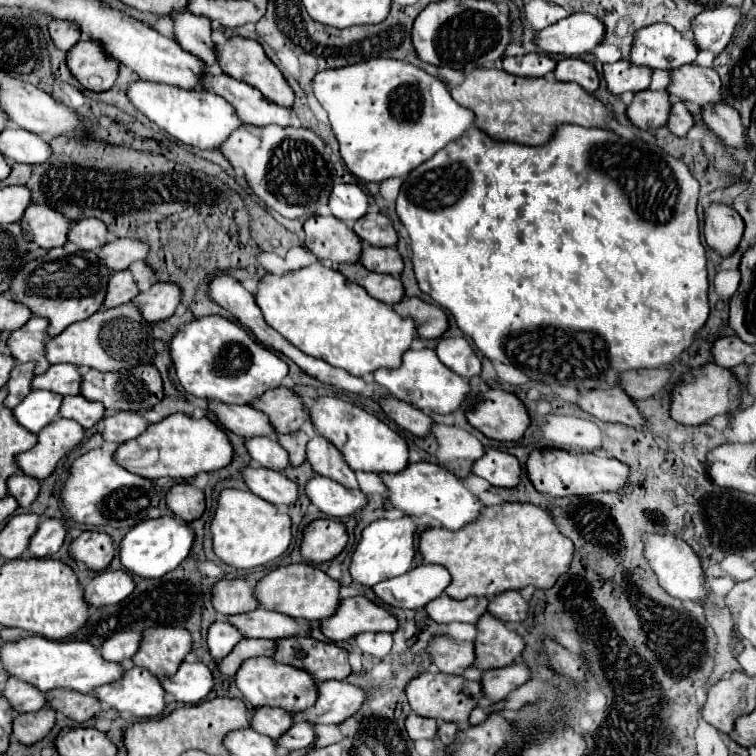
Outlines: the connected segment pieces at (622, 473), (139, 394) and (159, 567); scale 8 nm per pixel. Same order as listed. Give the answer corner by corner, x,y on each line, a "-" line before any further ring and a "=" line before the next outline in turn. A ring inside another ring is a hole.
534,450
526,462
528,478
532,480
534,488
538,492
550,494
550,496
592,496
598,492
610,492
618,494
626,484
630,476
630,468
622,464
616,458
602,458
592,452
578,454
578,452
566,452
566,450
=
146,364
134,368
134,372
98,372
98,370
86,370
82,374
82,392
84,398
102,402
106,410
134,410
134,412
146,412
154,408
162,398
162,378
156,366
=
162,516
158,520
144,520
134,526
120,542
120,560
124,568
142,578
160,578
166,572
176,570
176,566
190,554
194,546
194,530
188,522
178,516

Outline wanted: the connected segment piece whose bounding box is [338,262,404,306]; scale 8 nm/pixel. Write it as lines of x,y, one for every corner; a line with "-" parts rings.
360,262
354,264
340,264
338,270
352,282
360,284
362,288
366,288
366,292
380,300
386,302
388,306
398,304
404,298
404,288
400,278
390,276
390,274
378,274
378,272
370,272
366,270

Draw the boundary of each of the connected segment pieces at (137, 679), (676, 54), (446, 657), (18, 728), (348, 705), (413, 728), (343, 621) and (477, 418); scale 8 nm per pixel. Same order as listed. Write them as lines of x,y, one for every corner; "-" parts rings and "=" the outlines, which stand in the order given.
130,668
126,680
98,688
96,696
108,708
136,718
156,718
166,708
166,690
162,682
146,668
=
652,24
642,28
634,36
630,60
638,66
676,70
686,64
694,64
698,46
694,40
684,38
670,24
=
436,636
428,646
428,654
440,672
446,674
462,676
474,664
474,644
450,636
=
42,708
34,714
16,714
12,734
22,744
36,744
44,736
48,736
54,724
56,724
56,710
52,708
=
348,680
320,682
318,704
306,710
306,720
314,720
314,724
342,724
362,708
366,698
368,692
=
410,714
406,720
406,730
410,732
412,740
434,740
438,734
438,724
436,720
=
364,596
344,598
336,614
322,622
322,632
332,642
354,638
362,632
396,632
398,620
=
502,388
480,394
478,404
466,412
466,418
486,438
500,442
520,440
530,426
530,416
522,400

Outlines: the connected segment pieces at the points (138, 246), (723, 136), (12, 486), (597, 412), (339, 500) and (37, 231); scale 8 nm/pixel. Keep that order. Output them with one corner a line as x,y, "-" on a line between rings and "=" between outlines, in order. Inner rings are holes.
118,238
114,242
108,242
98,250
98,256
106,262
106,266
112,272
120,272
130,268
132,262
146,260
150,246
142,240
130,240
130,238
=
718,104
718,108
702,108
704,122
716,136
730,148
746,148
746,128
740,122
740,114
728,106
728,104
=
16,474
8,482
8,492
18,500
18,504
22,508
28,508
40,492
40,482
36,478
26,476
26,474
=
610,388
610,392
582,392
578,406
602,422
620,422
638,430
646,428
646,418
622,388
=
314,476
306,486
306,494
310,502
318,506
318,510
334,518
350,516
356,510
364,508
368,502
366,494
360,488
346,488
344,484
326,476
=
32,204
26,208
22,228
26,228
30,240
40,248
58,248
68,242
72,220
66,218
60,210
54,210
44,204

